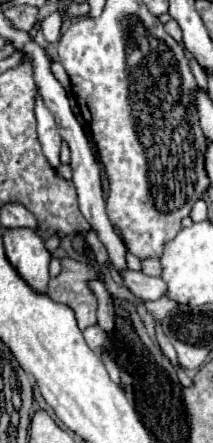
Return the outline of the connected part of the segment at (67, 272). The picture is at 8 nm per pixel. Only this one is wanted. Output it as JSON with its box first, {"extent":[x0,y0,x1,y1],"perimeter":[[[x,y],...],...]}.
{"extent":[48,258,98,330],"perimeter":[[[62,258],[60,264],[62,264],[60,274],[52,278],[48,284],[48,296],[52,296],[52,300],[68,304],[74,310],[80,330],[94,326],[98,302],[88,282],[98,278],[96,270],[90,264],[72,258]]]}

